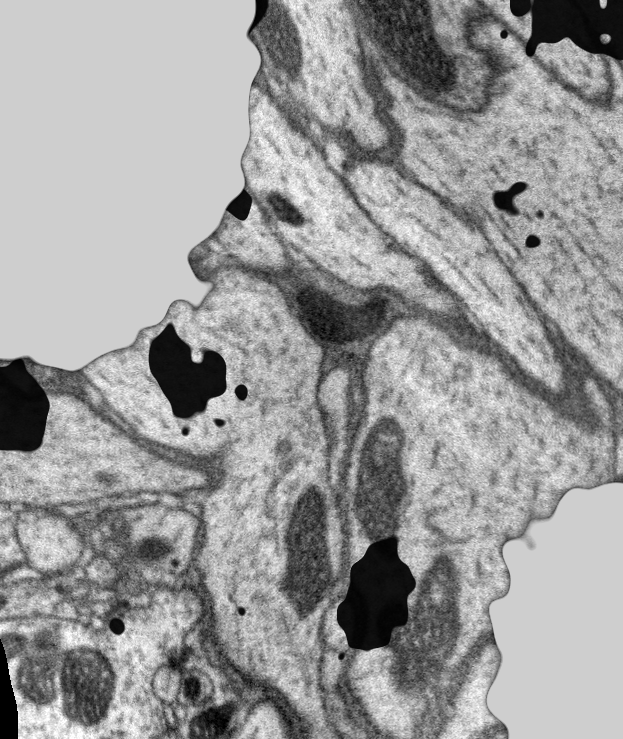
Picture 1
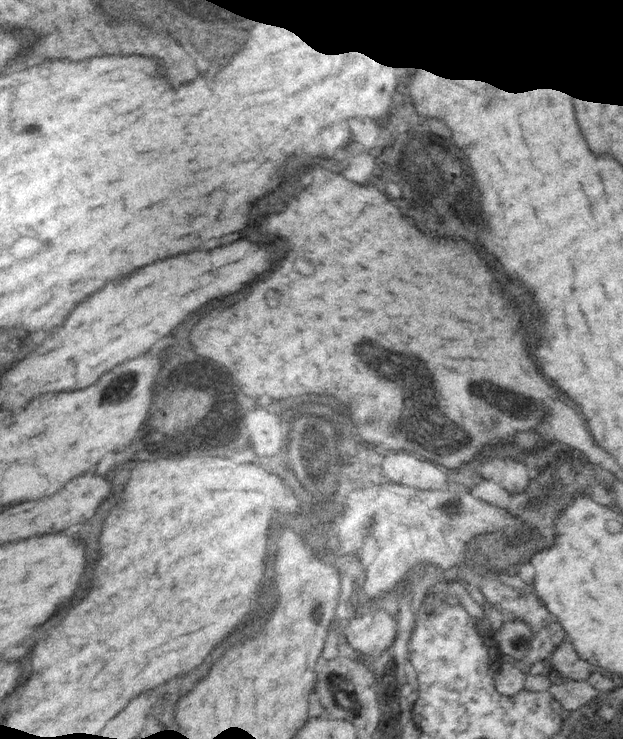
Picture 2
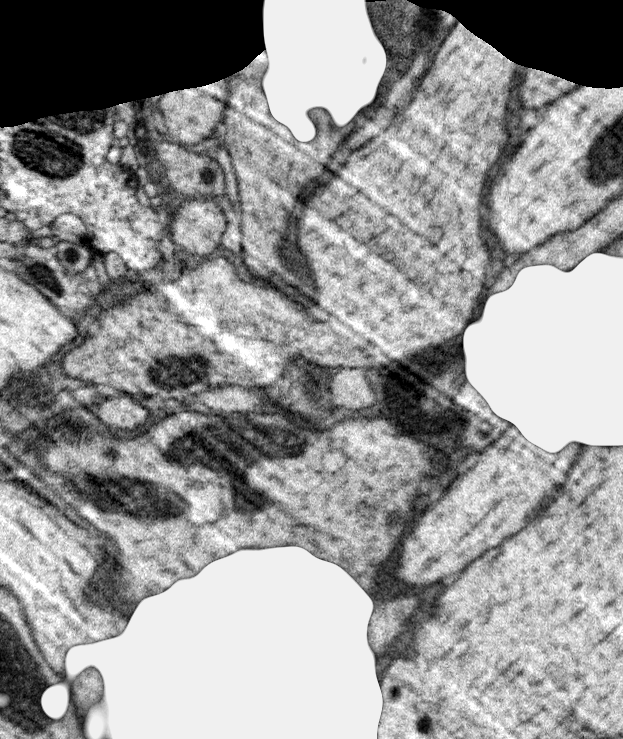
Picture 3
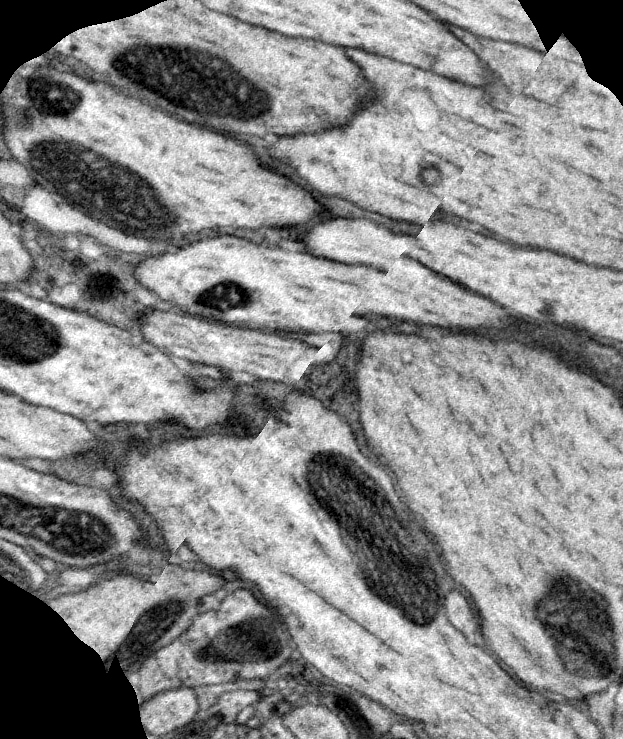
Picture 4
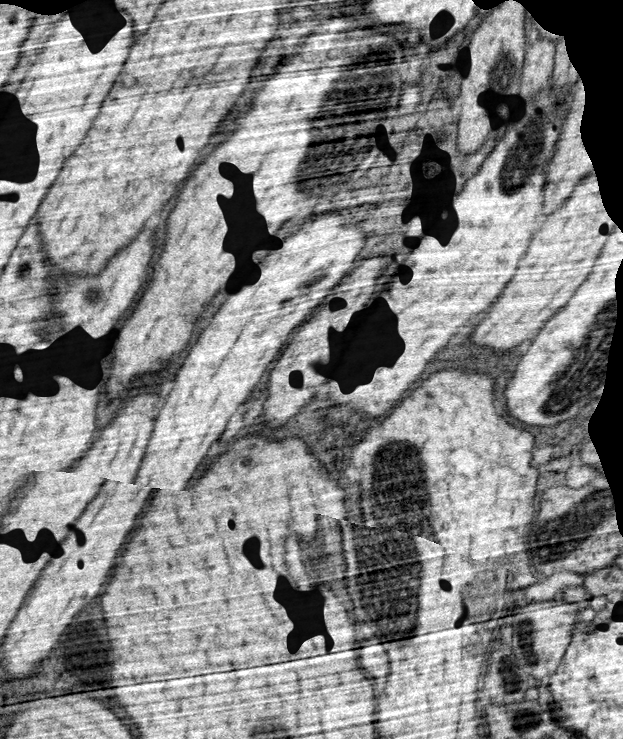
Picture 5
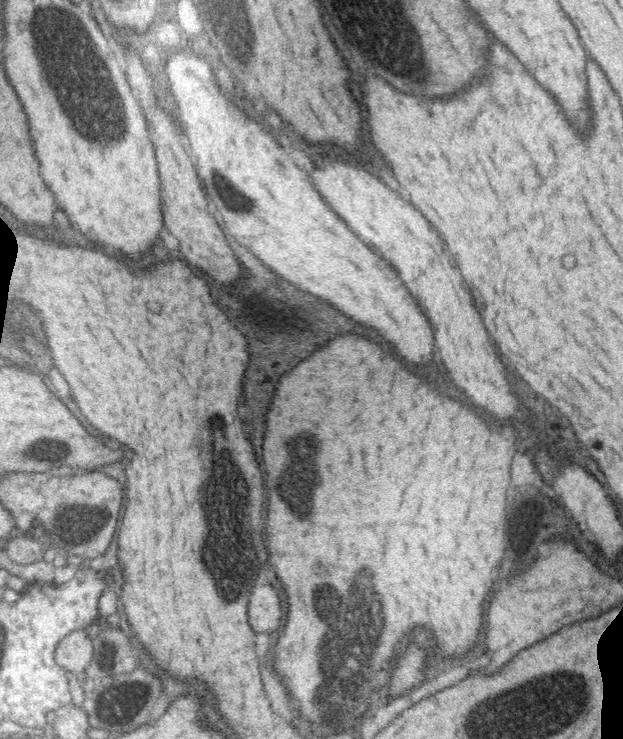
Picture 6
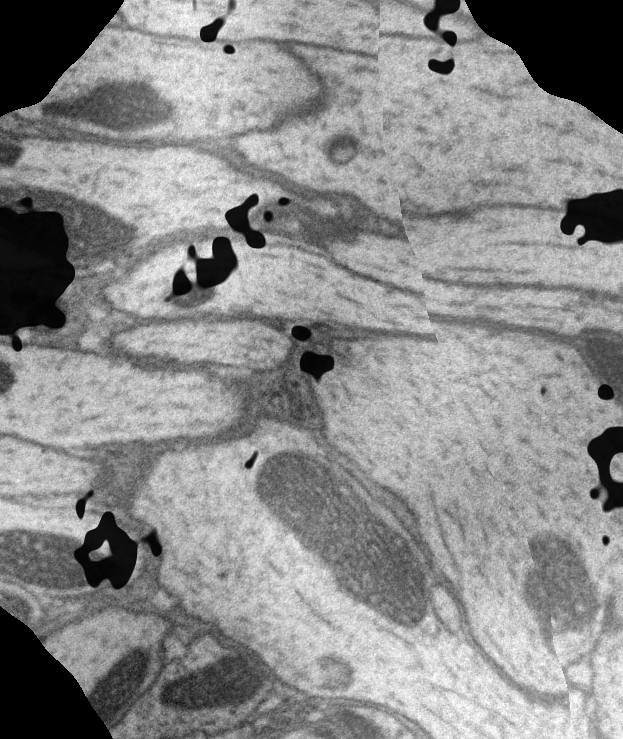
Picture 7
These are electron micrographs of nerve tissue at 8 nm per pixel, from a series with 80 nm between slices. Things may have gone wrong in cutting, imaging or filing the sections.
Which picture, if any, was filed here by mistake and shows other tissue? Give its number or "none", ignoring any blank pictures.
none

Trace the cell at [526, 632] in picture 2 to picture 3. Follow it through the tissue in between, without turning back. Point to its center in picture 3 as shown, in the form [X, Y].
[74, 258]

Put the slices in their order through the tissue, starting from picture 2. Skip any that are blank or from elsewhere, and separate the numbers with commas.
2, 3, 1, 6, 4, 7, 5

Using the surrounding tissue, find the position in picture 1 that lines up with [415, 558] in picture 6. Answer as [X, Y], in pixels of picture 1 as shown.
[492, 573]

